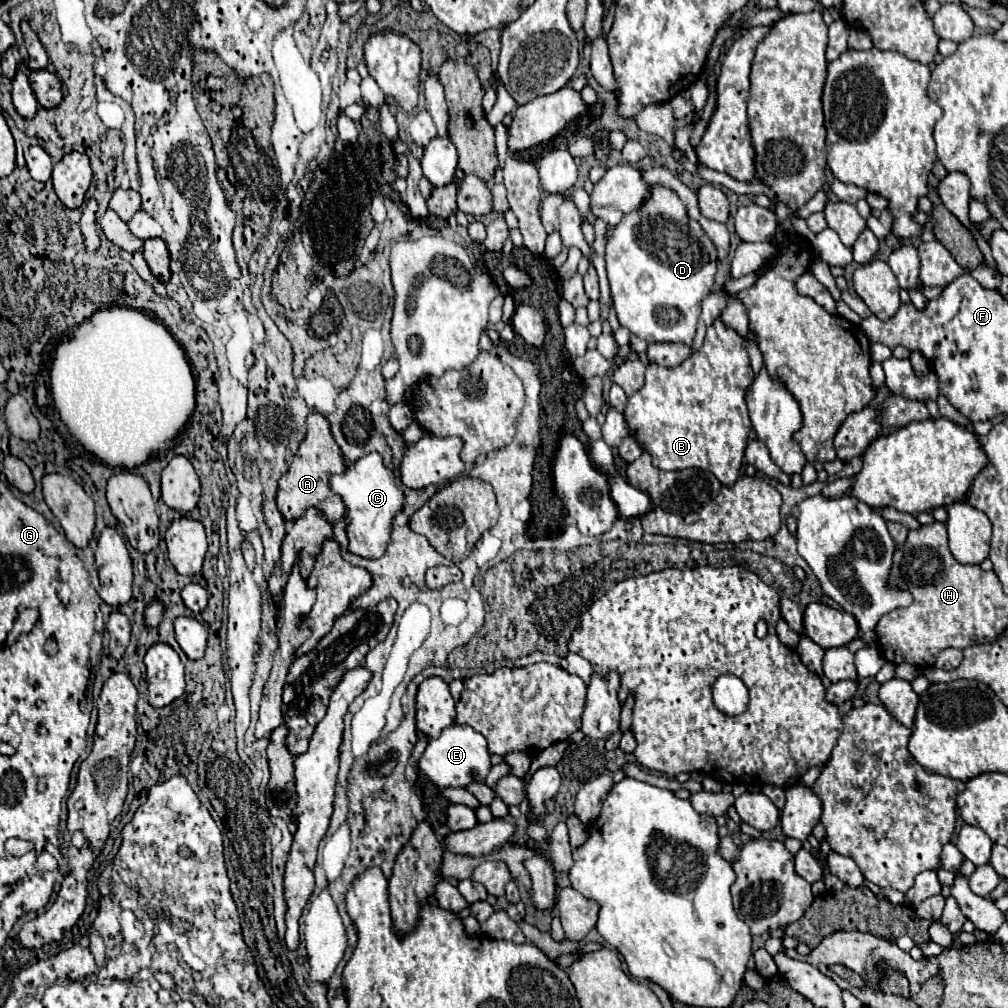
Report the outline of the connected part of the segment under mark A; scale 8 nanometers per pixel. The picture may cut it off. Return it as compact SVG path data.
M310 414L308 416L308 436L302 442L302 446L298 448L298 454L294 456L294 462L292 462L288 474L284 474L280 478L278 504L280 504L280 512L284 512L284 518L286 520L296 520L308 508L314 506L314 508L320 508L330 522L342 520L346 516L346 506L344 506L342 498L332 492L328 478L332 474L344 472L346 468L348 466L344 462L340 446L336 444L336 440L330 432L330 422L320 414Z

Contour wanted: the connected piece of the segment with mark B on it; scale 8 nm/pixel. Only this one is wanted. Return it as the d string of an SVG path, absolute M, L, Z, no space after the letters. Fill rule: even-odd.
M718 318L708 328L704 346L690 354L686 362L676 368L650 364L646 384L628 398L624 410L630 436L650 452L656 468L710 470L724 486L732 488L738 480L748 432L752 428L744 400L752 376L744 338ZM700 376L702 380L698 380Z

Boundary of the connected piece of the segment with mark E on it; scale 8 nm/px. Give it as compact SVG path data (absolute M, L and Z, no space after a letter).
M454 722L448 728L444 728L438 738L428 740L428 748L420 758L418 766L426 776L430 776L430 780L436 786L448 788L448 786L466 786L470 782L484 782L492 768L492 762L486 738L474 728Z

